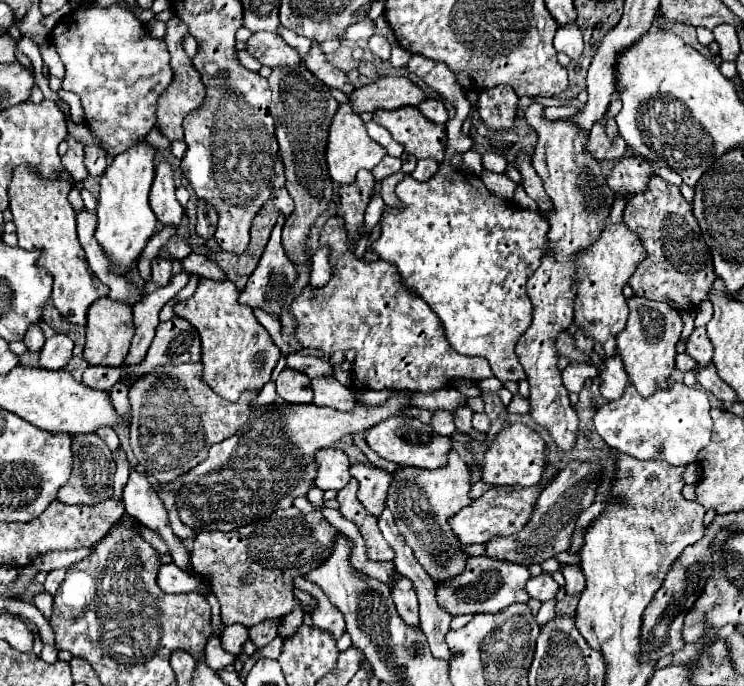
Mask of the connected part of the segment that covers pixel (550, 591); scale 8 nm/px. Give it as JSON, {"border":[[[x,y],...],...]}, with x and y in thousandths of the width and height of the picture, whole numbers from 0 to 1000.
{"border":[[[730,834],[727,840],[714,843],[708,848],[708,866],[711,866],[711,872],[719,872],[724,878],[733,878],[733,875],[746,872],[749,860],[751,860],[751,851],[735,834]]]}

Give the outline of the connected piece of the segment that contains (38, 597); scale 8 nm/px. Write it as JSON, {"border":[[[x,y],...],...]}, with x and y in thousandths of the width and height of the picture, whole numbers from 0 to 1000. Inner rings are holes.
{"border":[[[50,863],[47,869],[44,869],[44,875],[42,875],[42,880],[47,880],[55,892],[58,892],[58,898],[69,898],[69,880],[71,880],[71,869],[66,866],[66,863]]]}

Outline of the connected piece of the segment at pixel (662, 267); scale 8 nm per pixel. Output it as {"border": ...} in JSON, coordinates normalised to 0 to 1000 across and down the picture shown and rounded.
{"border":[[[878,257],[878,262],[872,262],[872,274],[867,280],[862,280],[862,286],[840,286],[840,292],[843,292],[840,312],[837,312],[840,327],[845,329],[845,335],[851,335],[856,341],[856,347],[862,350],[862,356],[867,362],[867,376],[856,385],[851,402],[845,405],[845,417],[851,420],[851,426],[856,431],[867,431],[872,437],[897,440],[907,452],[929,452],[942,437],[950,437],[953,420],[958,417],[964,402],[958,397],[958,379],[956,379],[953,362],[942,350],[942,332],[929,309],[929,297],[915,286],[913,274],[905,268],[897,268],[886,257]]]}

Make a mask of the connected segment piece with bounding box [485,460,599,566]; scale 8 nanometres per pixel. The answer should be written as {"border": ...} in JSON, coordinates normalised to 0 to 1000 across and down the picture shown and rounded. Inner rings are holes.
{"border":[[[765,673],[749,697],[724,720],[722,735],[716,741],[716,752],[706,773],[695,776],[695,781],[668,781],[668,787],[652,790],[652,810],[665,816],[684,816],[690,822],[727,822],[749,805],[759,805],[767,793],[767,778],[773,773],[773,758],[781,743],[786,743],[800,723],[800,708],[805,697],[805,679],[797,673]]]}

